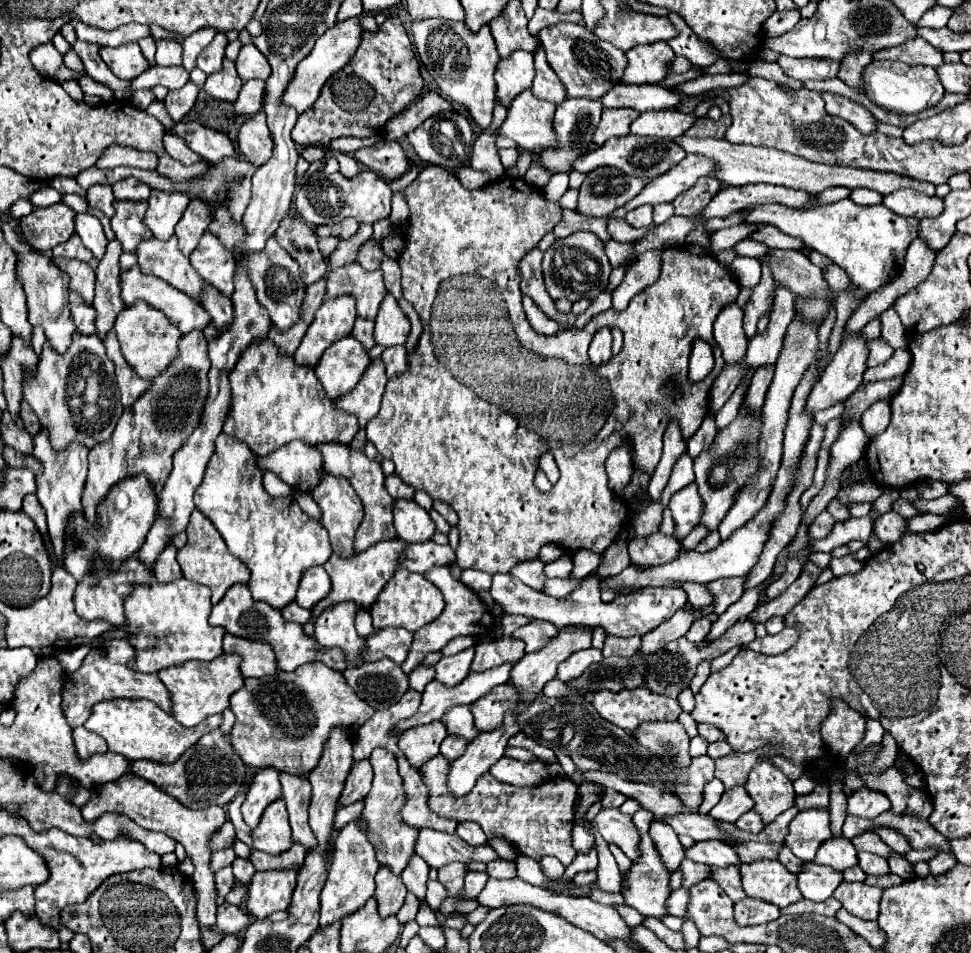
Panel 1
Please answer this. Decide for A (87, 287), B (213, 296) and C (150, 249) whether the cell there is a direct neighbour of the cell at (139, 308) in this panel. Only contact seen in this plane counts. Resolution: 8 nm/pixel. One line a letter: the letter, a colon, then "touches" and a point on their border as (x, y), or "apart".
A: apart
B: apart
C: apart

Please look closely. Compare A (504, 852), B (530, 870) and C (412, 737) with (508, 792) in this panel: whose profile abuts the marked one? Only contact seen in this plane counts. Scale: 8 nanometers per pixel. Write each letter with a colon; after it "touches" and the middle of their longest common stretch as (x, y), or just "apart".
A: touches (506, 841)
B: touches (529, 858)
C: touches (428, 759)

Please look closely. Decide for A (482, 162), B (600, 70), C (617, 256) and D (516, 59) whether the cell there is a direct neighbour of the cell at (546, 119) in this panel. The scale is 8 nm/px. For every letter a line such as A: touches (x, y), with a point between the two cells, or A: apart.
A: touches (503, 121)
B: apart
C: apart
D: touches (517, 95)

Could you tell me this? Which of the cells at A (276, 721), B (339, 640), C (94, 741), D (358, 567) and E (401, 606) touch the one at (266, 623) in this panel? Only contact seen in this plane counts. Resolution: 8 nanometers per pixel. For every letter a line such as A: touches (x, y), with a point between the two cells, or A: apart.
A: touches (312, 662)
B: touches (332, 647)
C: apart
D: touches (306, 632)
E: apart

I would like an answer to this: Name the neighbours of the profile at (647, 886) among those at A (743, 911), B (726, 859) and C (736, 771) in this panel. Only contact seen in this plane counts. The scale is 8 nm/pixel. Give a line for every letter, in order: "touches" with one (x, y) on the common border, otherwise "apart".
A: apart
B: apart
C: apart

